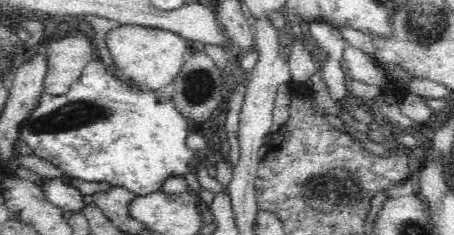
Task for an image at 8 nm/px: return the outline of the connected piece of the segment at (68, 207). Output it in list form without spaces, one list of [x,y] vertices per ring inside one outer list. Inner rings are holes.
[[[44,178],[42,181],[42,191],[53,206],[59,207],[66,215],[83,211],[86,205],[78,189],[58,178]]]

